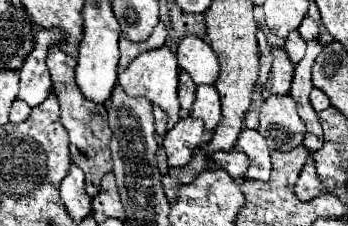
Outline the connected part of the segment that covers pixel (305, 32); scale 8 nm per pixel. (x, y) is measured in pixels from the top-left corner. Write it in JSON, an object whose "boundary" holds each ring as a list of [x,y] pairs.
{"boundary":[[[306,16],[304,20],[302,20],[302,24],[300,24],[300,34],[302,34],[302,38],[306,40],[306,42],[310,42],[310,40],[314,40],[314,38],[318,38],[320,36],[320,28],[318,28],[318,24],[310,18],[310,16]]]}

